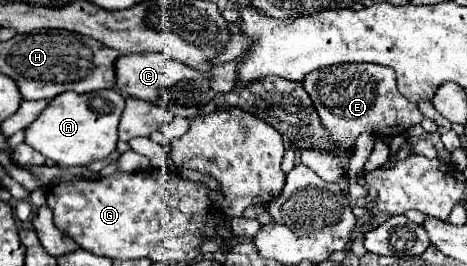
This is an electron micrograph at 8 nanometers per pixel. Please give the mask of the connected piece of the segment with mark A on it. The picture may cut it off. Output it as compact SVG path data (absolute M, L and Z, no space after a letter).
M102 89L78 95L66 91L56 95L48 107L26 127L26 143L40 151L48 161L64 167L86 165L96 159L106 159L118 141L118 121L120 109L124 109L124 99L114 89Z

